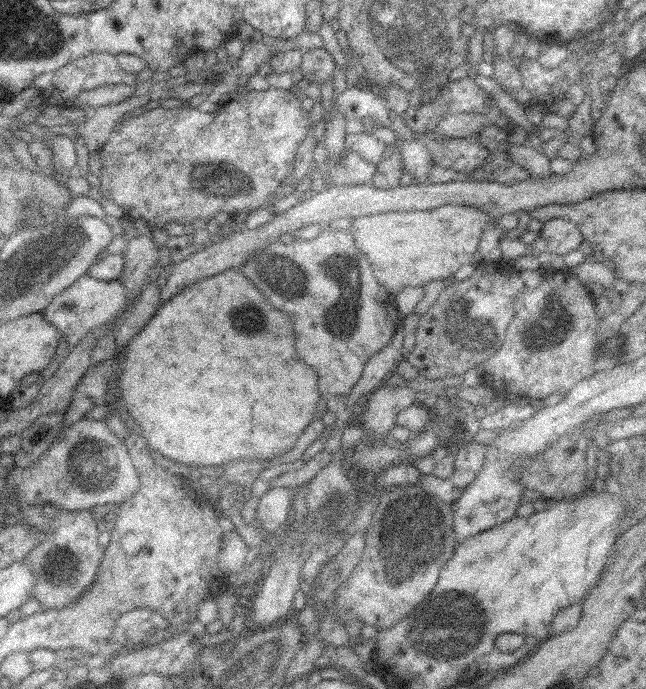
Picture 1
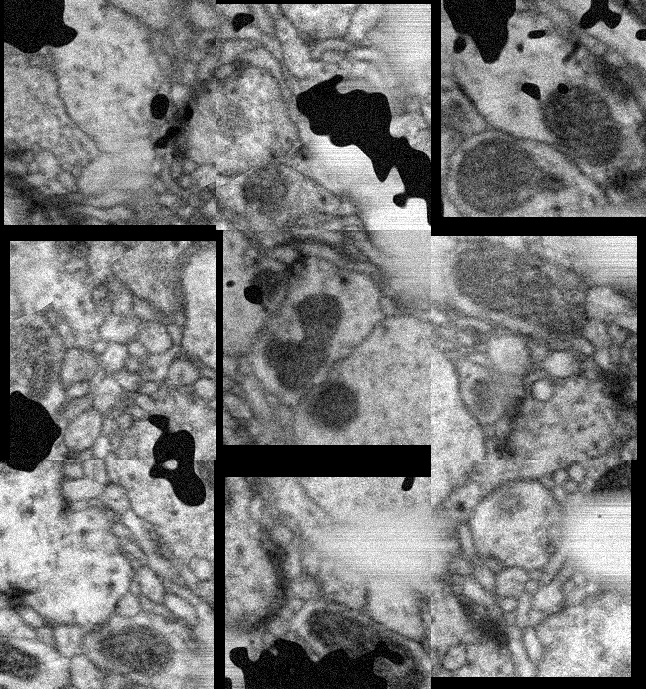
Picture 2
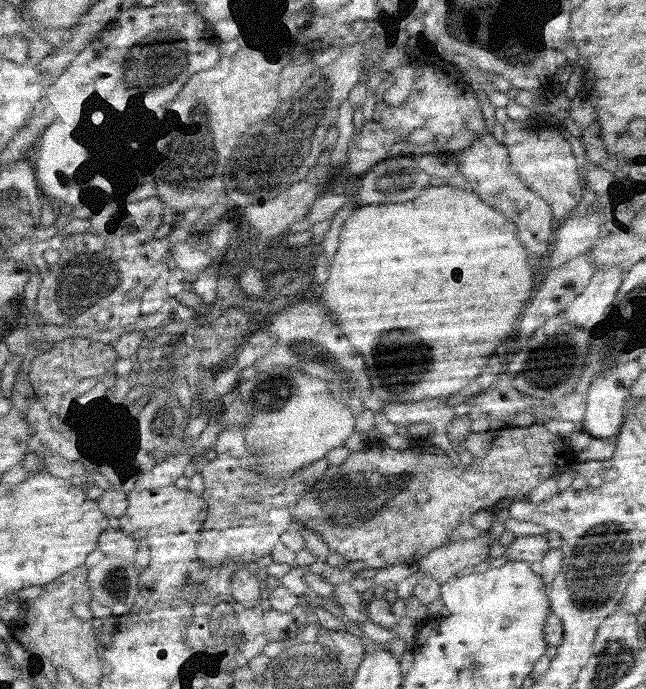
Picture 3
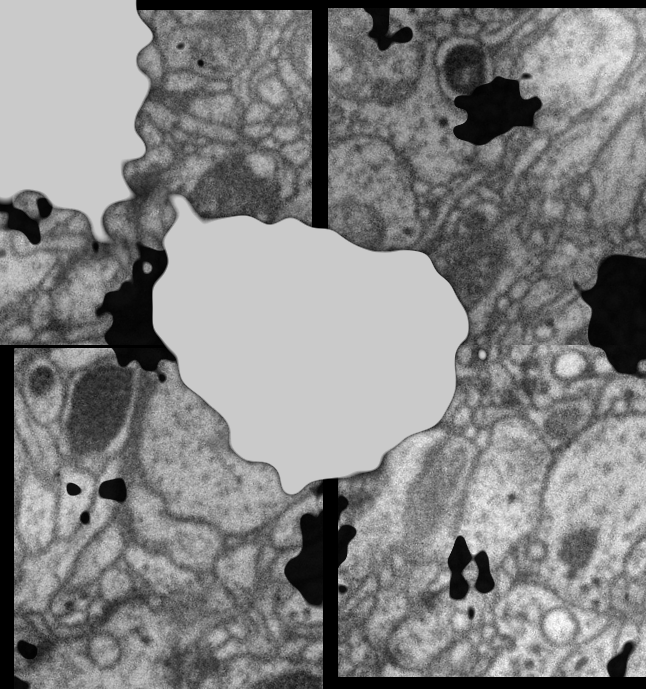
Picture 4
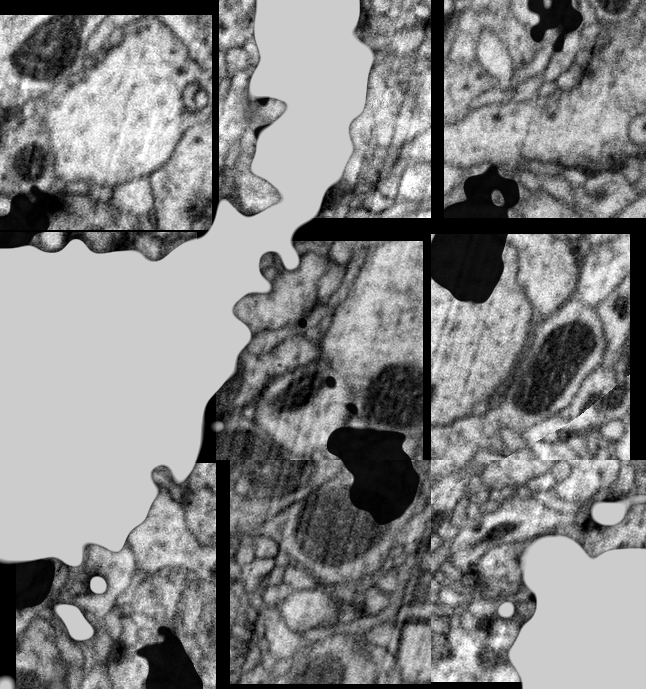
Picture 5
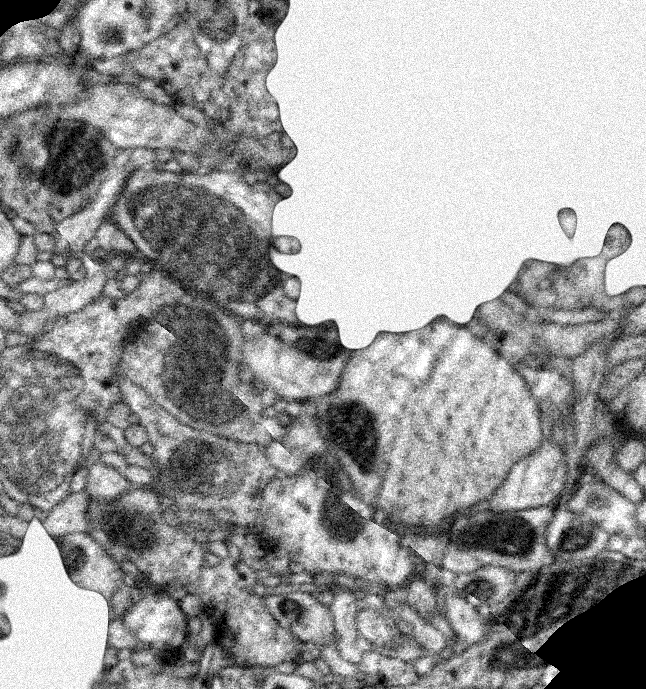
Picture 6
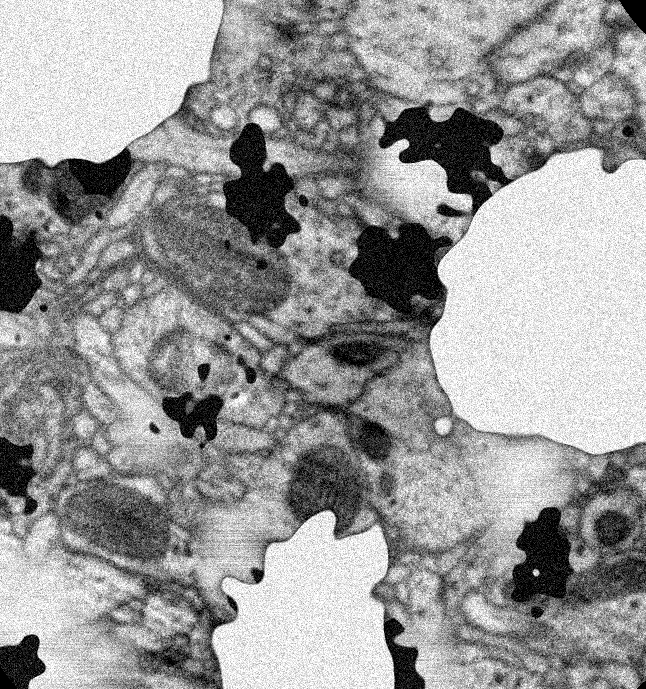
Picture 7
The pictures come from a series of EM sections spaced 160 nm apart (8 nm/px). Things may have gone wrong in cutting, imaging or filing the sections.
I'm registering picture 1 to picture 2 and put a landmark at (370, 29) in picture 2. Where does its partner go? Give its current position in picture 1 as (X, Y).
(612, 506)

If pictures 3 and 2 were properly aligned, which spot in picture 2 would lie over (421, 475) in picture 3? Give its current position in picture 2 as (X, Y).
(204, 460)

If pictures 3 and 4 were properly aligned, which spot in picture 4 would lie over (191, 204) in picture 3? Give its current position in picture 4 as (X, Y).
(497, 411)

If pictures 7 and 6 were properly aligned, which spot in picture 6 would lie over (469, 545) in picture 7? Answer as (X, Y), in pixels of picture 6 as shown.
(447, 540)

